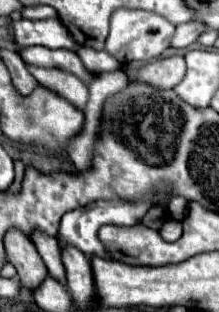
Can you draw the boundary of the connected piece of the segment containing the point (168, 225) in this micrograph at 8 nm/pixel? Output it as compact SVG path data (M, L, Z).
M167 218L160 228L159 233L165 241L175 242L181 237L181 233L183 233L183 225L181 225L181 221Z

